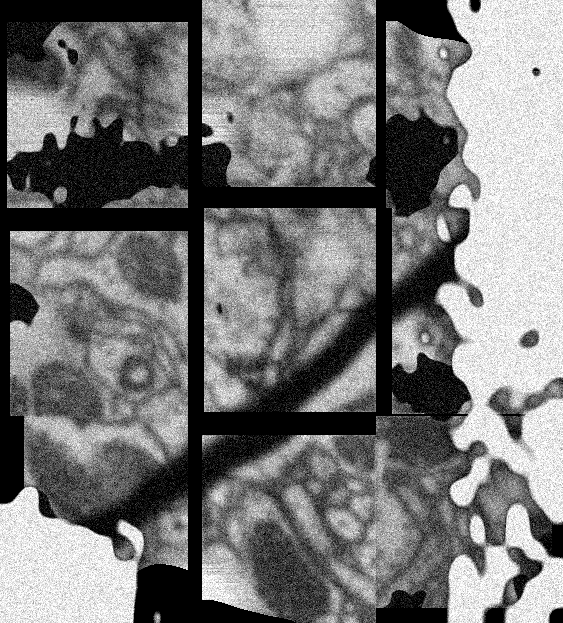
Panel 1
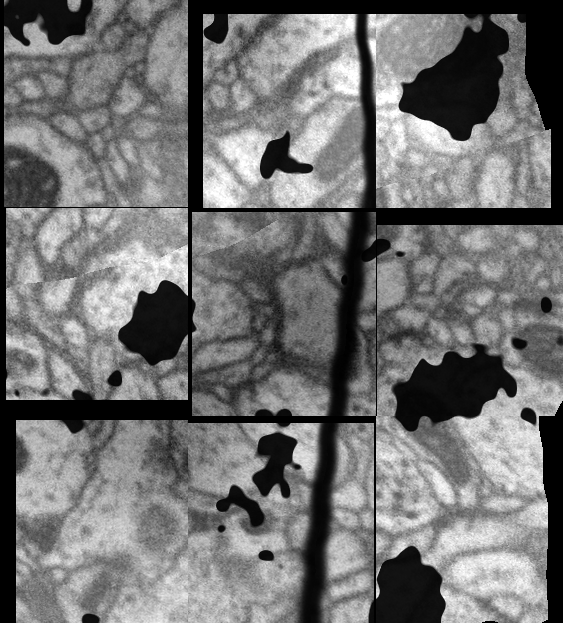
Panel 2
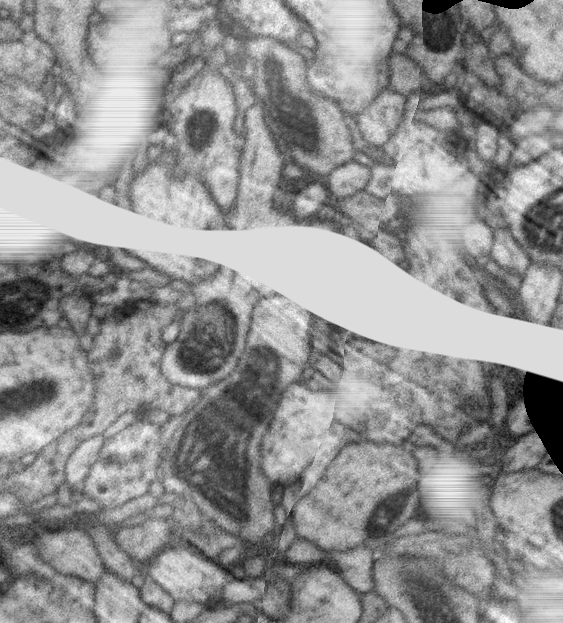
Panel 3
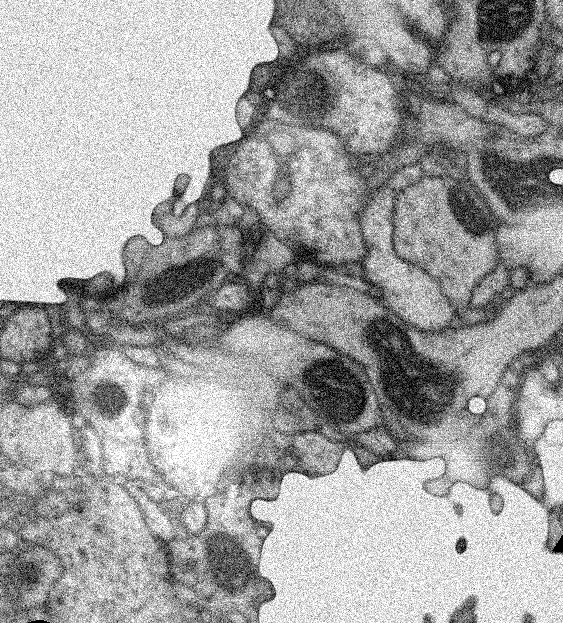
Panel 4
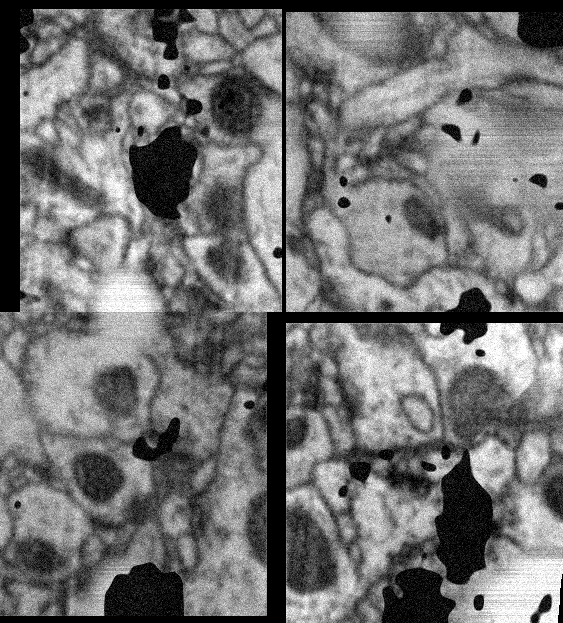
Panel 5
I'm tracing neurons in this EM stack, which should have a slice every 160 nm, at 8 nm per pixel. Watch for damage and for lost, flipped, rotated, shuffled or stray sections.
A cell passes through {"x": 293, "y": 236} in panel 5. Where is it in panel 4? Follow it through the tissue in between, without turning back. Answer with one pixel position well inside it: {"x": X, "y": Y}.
{"x": 427, "y": 379}

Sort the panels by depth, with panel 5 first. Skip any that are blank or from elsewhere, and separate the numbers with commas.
5, 4, 3, 2, 1

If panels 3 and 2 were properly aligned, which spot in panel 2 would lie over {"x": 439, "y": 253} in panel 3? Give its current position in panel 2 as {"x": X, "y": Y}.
{"x": 143, "y": 233}

